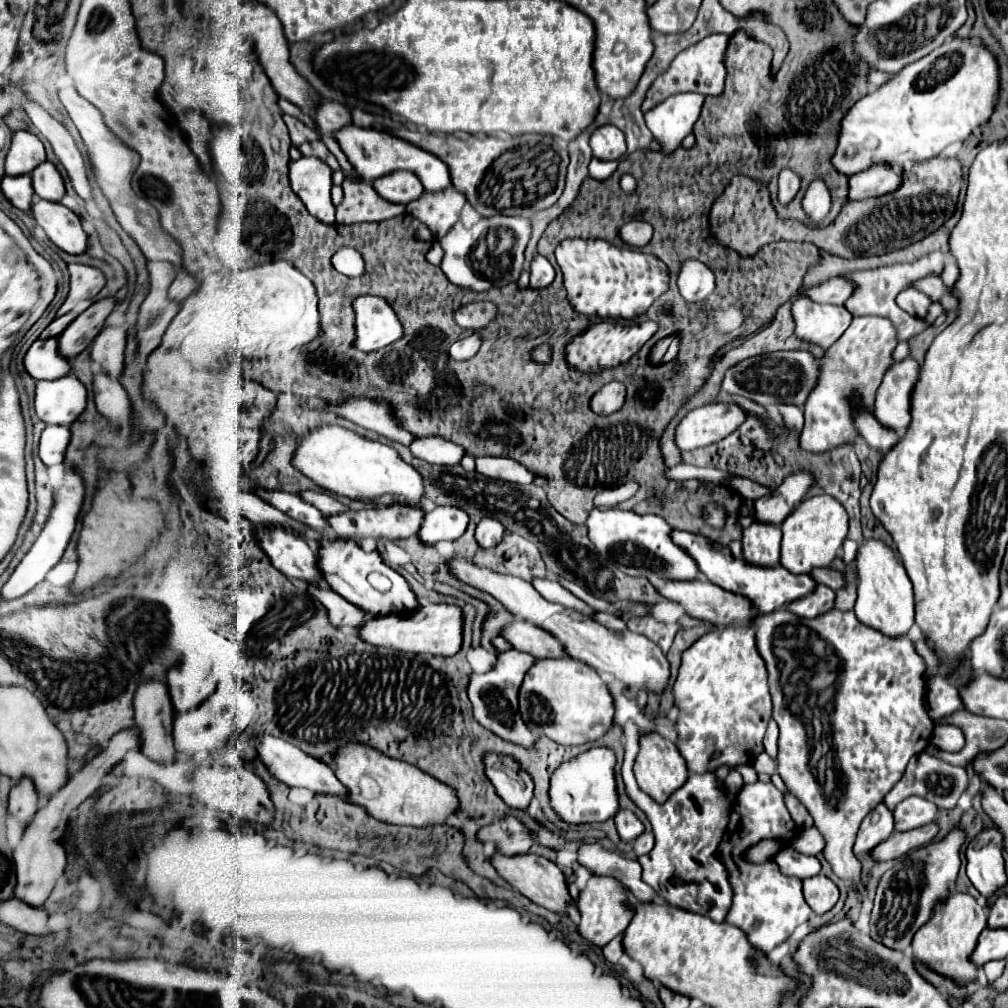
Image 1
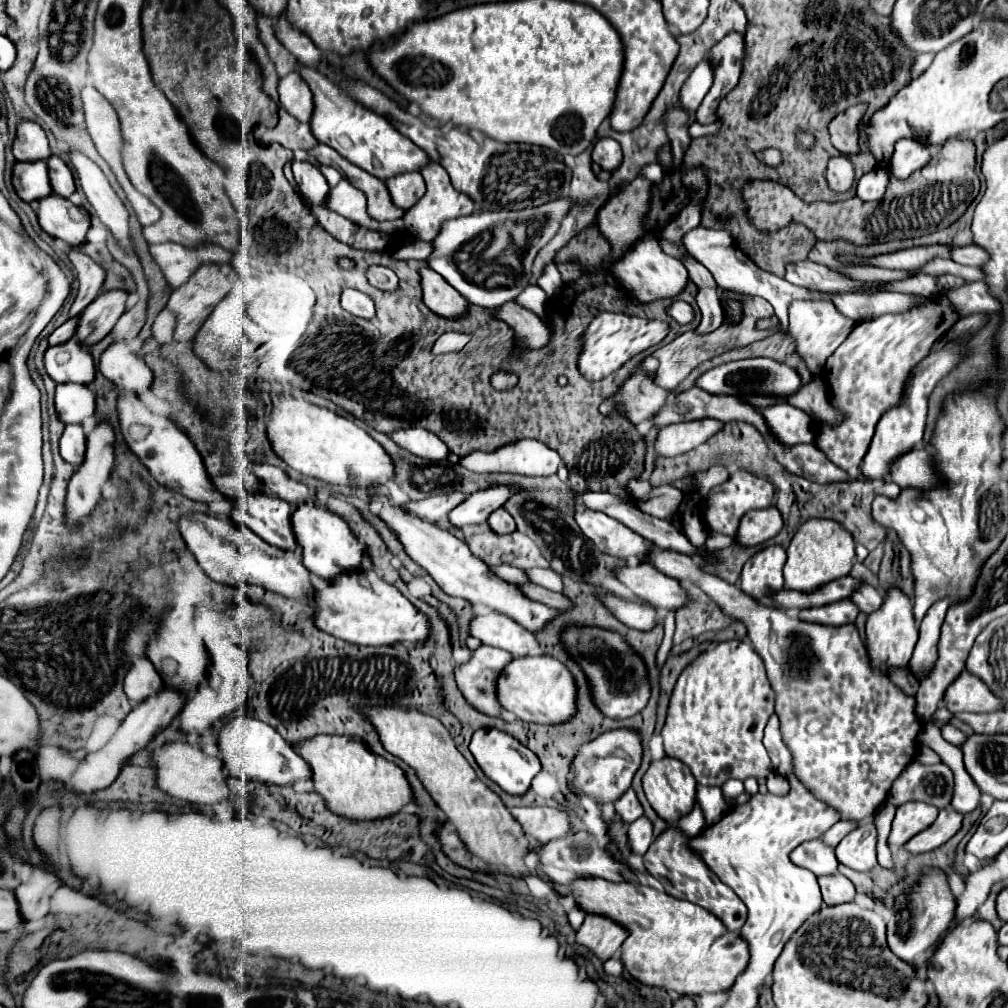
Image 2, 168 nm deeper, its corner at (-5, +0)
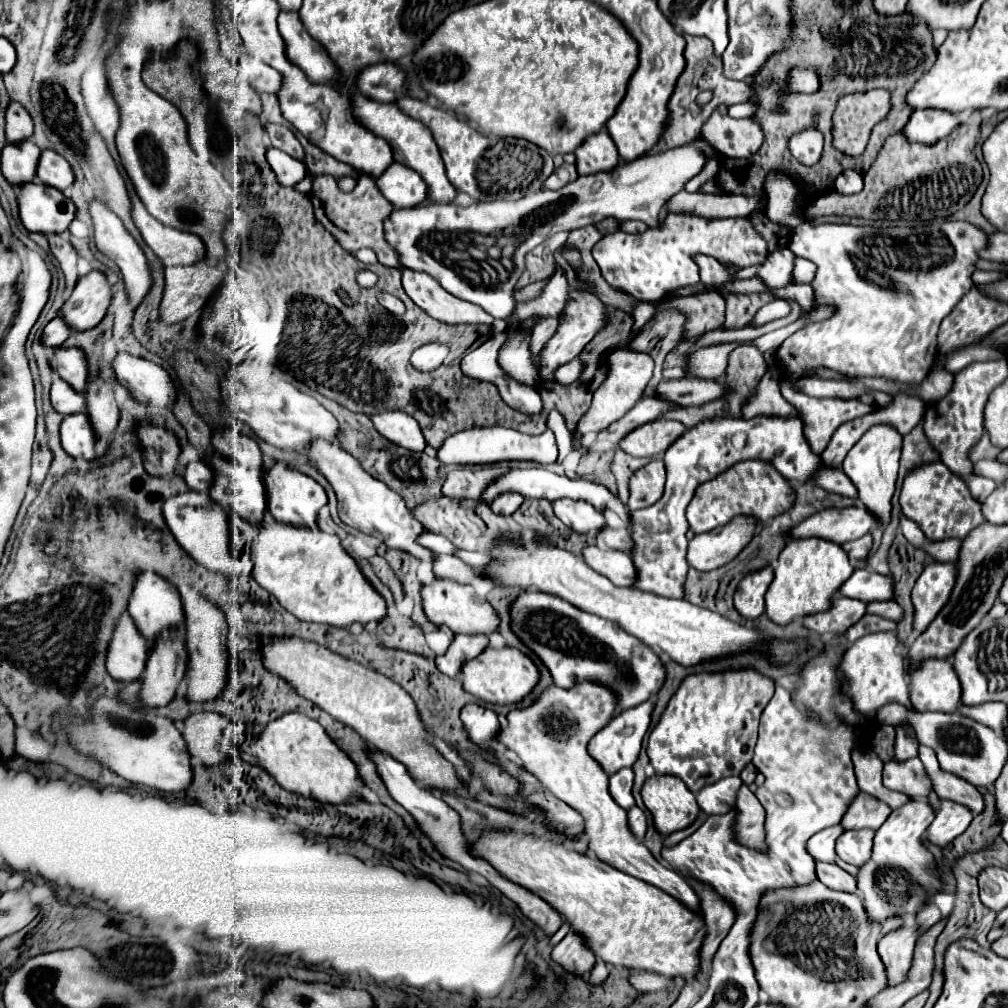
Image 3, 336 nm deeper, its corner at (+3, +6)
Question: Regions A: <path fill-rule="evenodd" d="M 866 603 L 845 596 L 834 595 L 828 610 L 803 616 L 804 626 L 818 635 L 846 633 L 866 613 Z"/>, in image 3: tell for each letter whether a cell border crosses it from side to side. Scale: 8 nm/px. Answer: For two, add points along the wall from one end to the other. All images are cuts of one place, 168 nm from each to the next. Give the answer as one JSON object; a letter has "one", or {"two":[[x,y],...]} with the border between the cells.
{"A":"one"}

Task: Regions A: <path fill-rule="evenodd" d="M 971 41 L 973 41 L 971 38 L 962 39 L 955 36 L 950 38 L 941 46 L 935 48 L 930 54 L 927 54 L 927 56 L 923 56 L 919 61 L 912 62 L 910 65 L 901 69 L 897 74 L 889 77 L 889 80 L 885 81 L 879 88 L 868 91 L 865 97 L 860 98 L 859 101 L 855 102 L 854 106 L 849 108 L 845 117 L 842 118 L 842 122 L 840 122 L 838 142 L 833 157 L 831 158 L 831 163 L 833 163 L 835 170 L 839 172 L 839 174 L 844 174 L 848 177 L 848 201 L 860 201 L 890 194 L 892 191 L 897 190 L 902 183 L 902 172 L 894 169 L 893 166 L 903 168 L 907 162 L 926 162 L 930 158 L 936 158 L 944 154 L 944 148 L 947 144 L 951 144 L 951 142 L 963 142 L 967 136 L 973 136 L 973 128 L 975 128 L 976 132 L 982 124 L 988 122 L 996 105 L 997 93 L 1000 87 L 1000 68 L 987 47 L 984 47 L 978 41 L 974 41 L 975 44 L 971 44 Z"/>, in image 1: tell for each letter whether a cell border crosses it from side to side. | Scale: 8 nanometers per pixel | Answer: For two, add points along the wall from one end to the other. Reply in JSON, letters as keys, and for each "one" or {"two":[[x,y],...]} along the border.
{"A":{"two":[[892,167],[885,162],[879,162],[848,177]]}}

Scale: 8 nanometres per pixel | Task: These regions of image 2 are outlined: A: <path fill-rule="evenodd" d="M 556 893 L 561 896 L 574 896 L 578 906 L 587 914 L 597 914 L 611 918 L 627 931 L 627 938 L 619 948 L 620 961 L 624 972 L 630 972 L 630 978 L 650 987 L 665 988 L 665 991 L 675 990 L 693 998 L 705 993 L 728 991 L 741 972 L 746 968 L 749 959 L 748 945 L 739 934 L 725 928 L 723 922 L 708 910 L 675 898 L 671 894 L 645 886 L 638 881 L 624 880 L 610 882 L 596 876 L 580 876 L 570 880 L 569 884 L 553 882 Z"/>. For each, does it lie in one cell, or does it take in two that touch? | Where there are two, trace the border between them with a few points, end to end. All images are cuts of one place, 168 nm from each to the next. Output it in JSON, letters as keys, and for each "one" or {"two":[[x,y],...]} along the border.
{"A":"one"}

